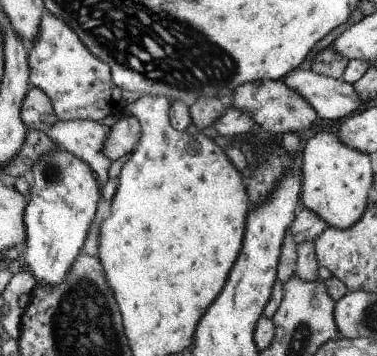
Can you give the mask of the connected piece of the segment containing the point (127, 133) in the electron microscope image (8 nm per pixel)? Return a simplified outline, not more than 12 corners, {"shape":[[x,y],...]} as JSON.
{"shape":[[122,115],[111,127],[104,152],[113,161],[129,156],[142,129]]}

